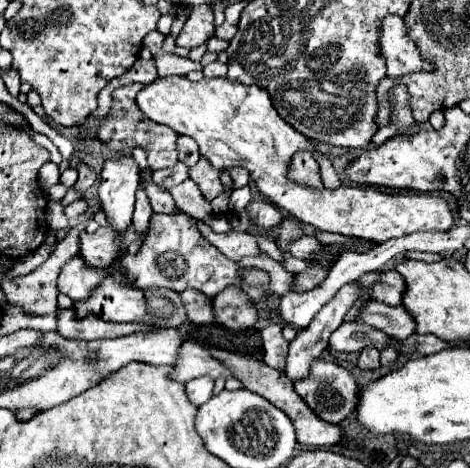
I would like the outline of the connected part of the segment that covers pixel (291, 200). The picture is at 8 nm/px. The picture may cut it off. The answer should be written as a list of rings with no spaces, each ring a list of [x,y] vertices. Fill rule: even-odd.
[[[168,75],[144,85],[136,95],[136,103],[152,121],[168,125],[176,133],[190,135],[200,145],[200,153],[210,159],[216,169],[222,171],[224,167],[234,165],[246,167],[266,199],[288,211],[298,221],[320,231],[384,243],[394,237],[426,231],[450,231],[454,227],[454,215],[448,201],[436,195],[386,195],[374,187],[346,185],[336,191],[316,191],[292,183],[286,175],[294,151],[314,151],[314,145],[276,113],[270,95],[258,85],[244,85],[230,81],[228,77],[190,81],[182,75]]]

